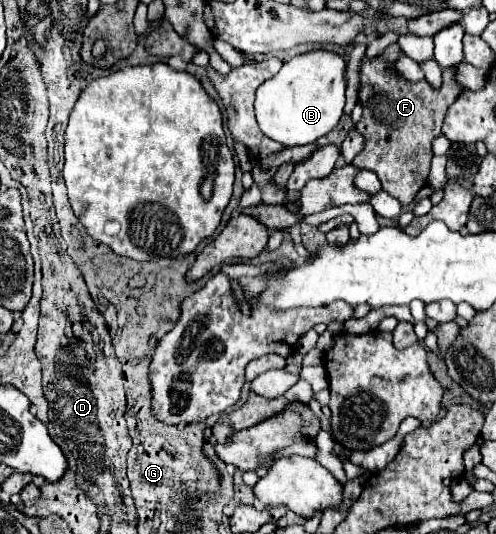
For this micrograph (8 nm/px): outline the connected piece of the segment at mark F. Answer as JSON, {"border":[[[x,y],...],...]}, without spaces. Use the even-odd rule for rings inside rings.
{"border":[[[388,46],[380,56],[376,58],[368,58],[364,56],[364,60],[360,62],[360,90],[358,90],[358,102],[362,104],[362,120],[358,122],[358,132],[364,136],[366,146],[364,150],[354,158],[354,166],[358,166],[360,170],[372,170],[376,172],[382,190],[386,190],[390,196],[394,196],[396,200],[400,200],[400,204],[410,204],[416,196],[416,192],[426,184],[428,174],[430,174],[430,160],[432,160],[432,140],[436,136],[442,134],[442,122],[444,122],[444,114],[450,106],[450,102],[454,102],[454,98],[462,92],[458,90],[458,86],[454,86],[454,82],[450,82],[450,70],[444,70],[444,84],[440,90],[434,90],[428,82],[408,82],[404,78],[400,78],[396,72],[390,70],[390,64],[398,58],[400,48]]]}

